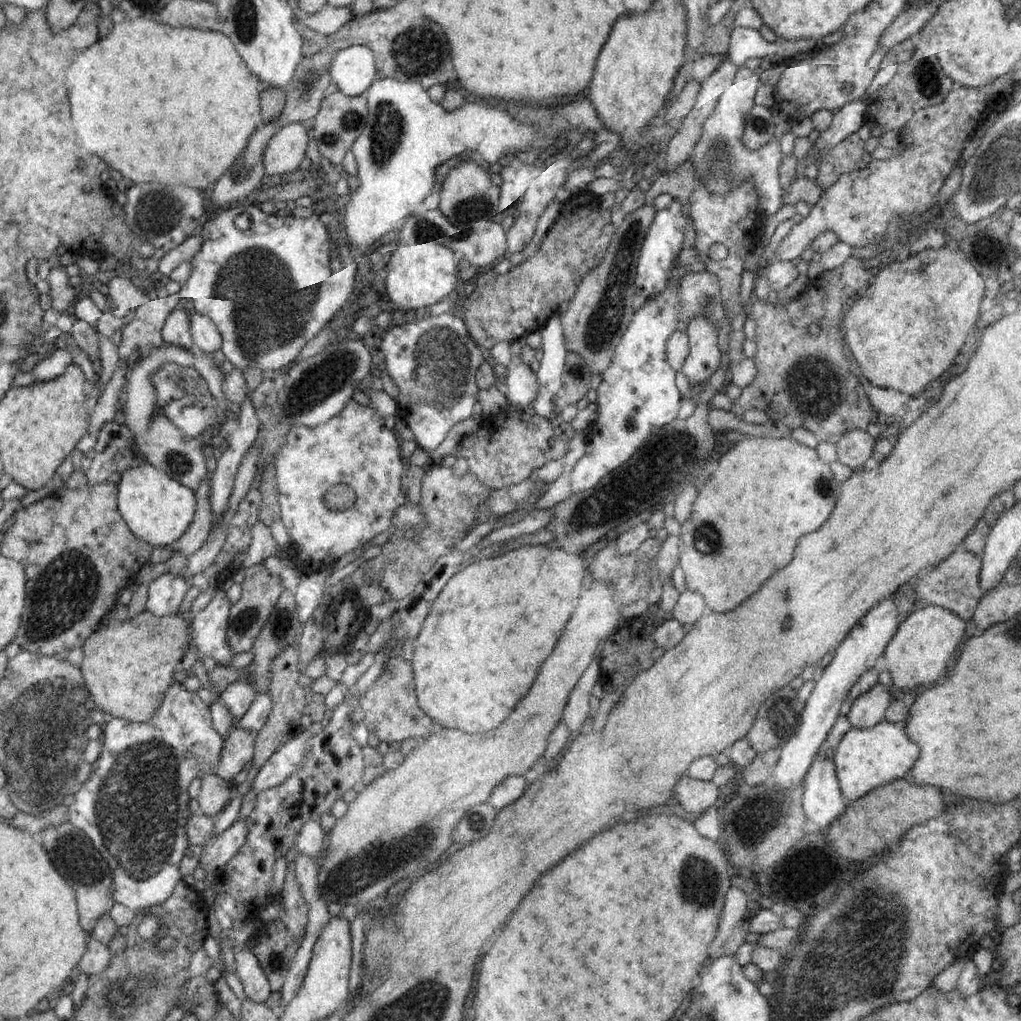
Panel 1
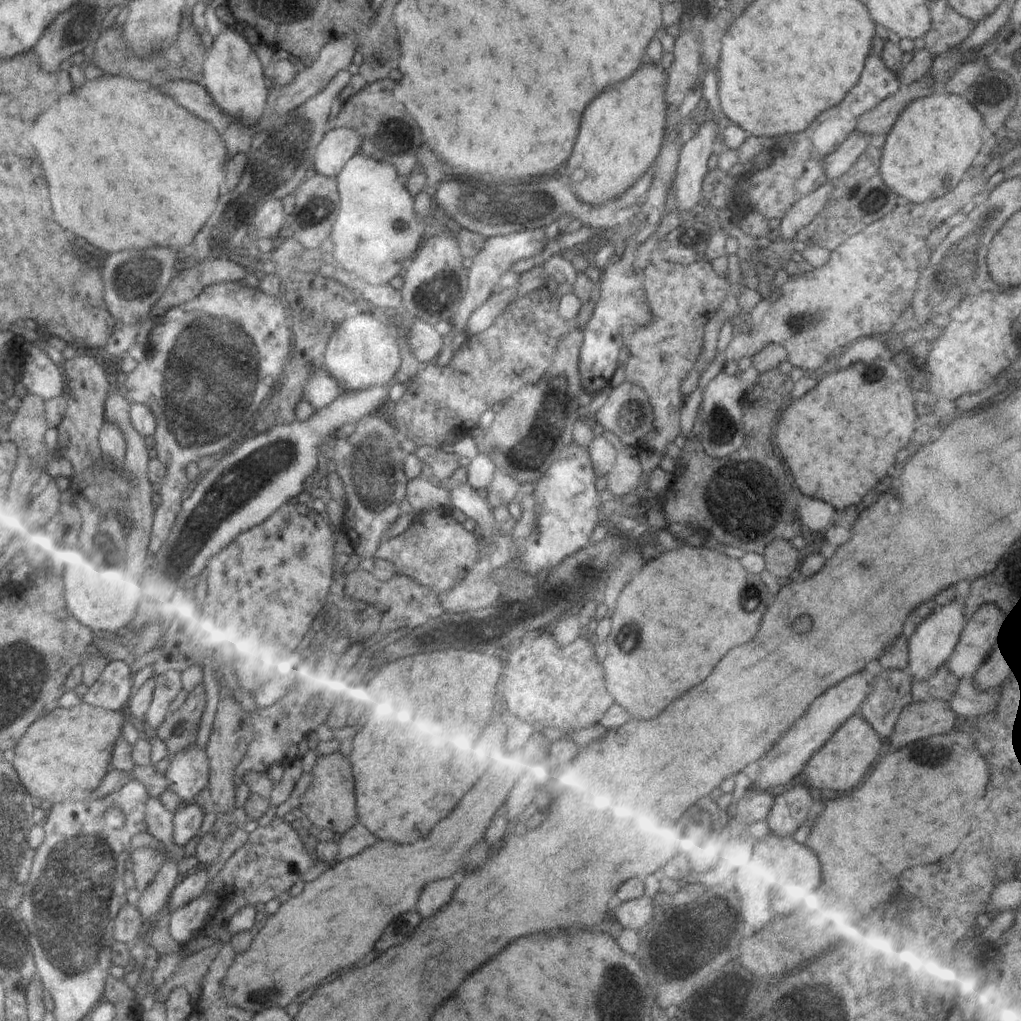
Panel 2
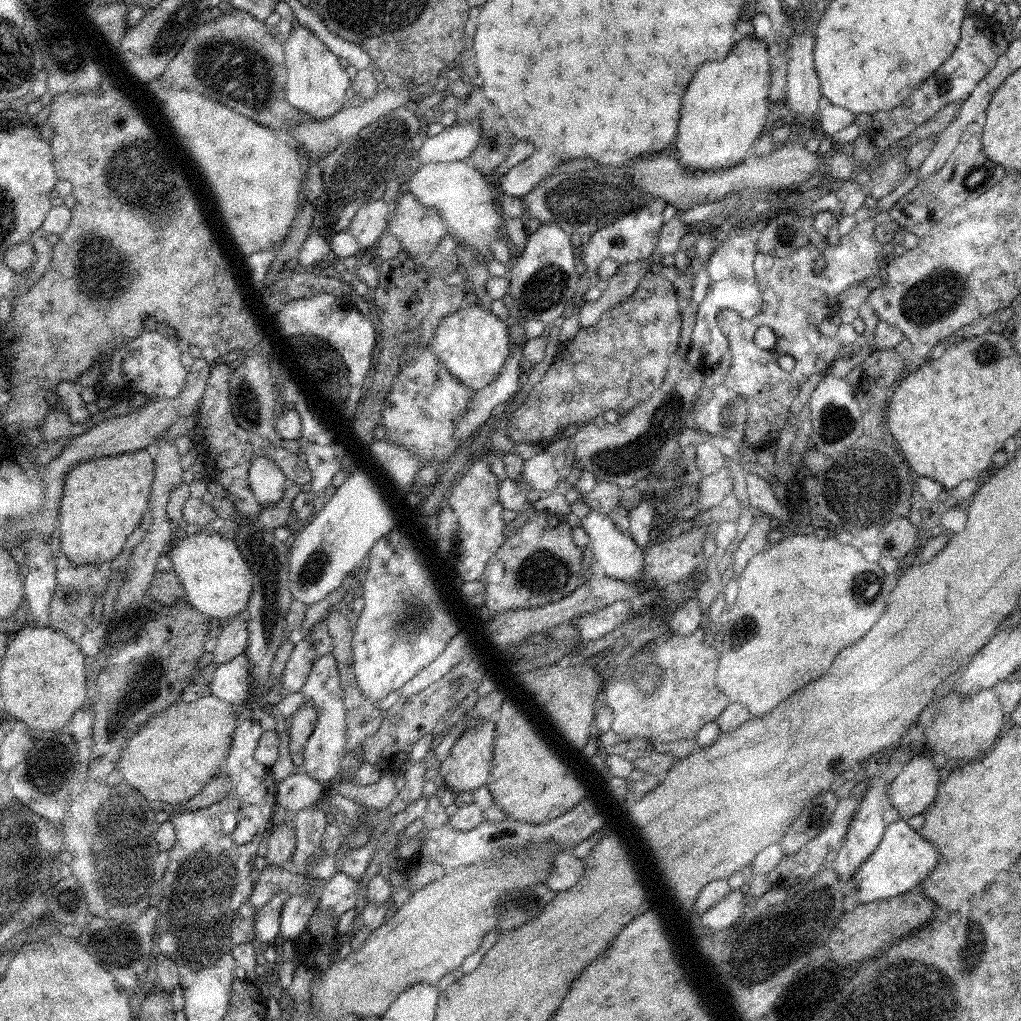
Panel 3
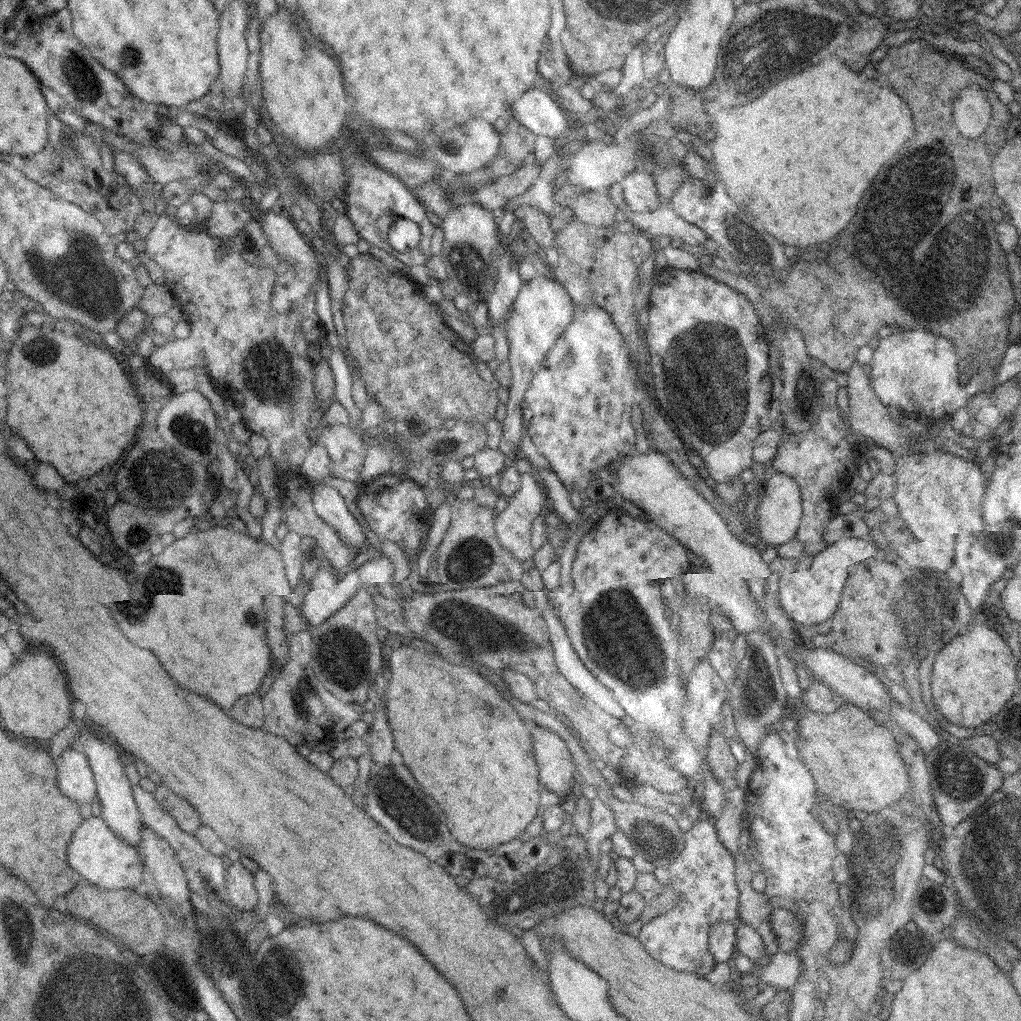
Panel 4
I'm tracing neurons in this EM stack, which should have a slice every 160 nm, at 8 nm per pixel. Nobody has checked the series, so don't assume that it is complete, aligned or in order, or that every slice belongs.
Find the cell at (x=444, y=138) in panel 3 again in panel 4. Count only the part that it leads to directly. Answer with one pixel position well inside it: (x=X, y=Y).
(x=538, y=112)

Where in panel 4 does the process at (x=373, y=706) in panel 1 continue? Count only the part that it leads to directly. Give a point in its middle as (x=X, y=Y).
(x=555, y=769)

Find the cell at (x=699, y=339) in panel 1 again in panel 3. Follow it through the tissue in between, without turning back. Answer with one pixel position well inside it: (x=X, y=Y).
(x=711, y=490)

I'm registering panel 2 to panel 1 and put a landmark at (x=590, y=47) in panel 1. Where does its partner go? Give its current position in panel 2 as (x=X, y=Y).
(x=560, y=140)

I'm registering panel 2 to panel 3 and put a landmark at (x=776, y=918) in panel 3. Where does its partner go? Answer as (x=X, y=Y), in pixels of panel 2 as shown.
(x=685, y=925)

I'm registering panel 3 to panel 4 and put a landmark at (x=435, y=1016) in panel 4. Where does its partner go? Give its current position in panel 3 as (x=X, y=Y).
(x=594, y=999)

